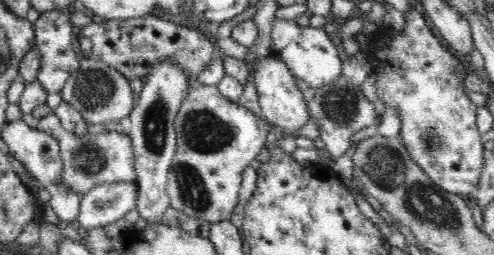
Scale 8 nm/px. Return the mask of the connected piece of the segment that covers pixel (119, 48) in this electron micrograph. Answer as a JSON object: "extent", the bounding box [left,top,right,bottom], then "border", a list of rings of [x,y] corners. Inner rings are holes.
{"extent":[78,16,219,98],"border":[[[154,16],[90,22],[81,28],[78,36],[90,38],[92,43],[92,48],[88,51],[91,54],[90,58],[99,58],[104,65],[122,73],[128,81],[140,79],[146,82],[156,66],[176,66],[177,70],[181,70],[180,73],[184,73],[184,98],[190,89],[200,84],[200,74],[211,66],[219,52],[213,38],[208,34]]]}

